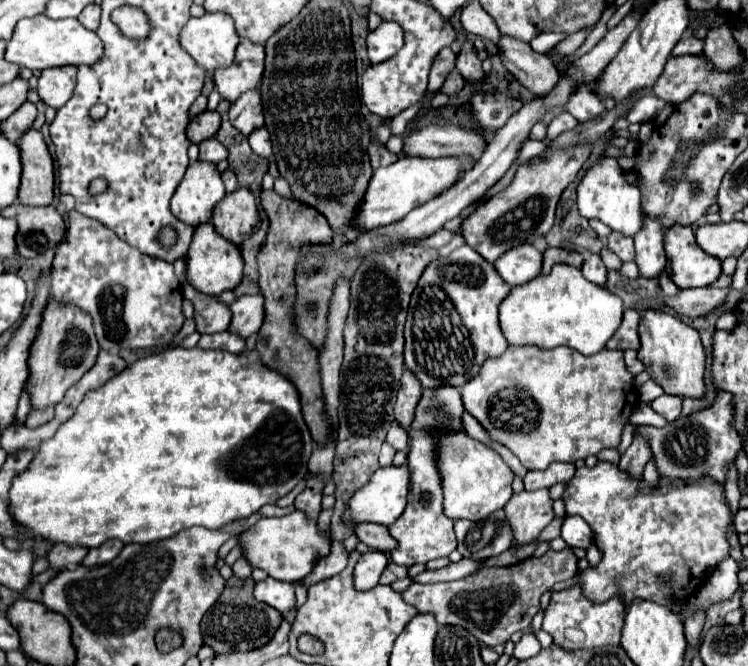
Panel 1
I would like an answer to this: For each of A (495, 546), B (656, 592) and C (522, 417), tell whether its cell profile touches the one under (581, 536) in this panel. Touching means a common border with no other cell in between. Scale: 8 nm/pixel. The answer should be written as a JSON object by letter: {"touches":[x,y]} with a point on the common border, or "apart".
{"A":"apart","B":{"touches":[586,522]},"C":"apart"}

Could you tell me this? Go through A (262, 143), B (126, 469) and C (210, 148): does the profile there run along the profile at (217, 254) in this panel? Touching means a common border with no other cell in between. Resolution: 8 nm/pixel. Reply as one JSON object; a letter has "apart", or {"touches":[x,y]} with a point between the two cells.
{"A":"apart","B":"apart","C":"apart"}

